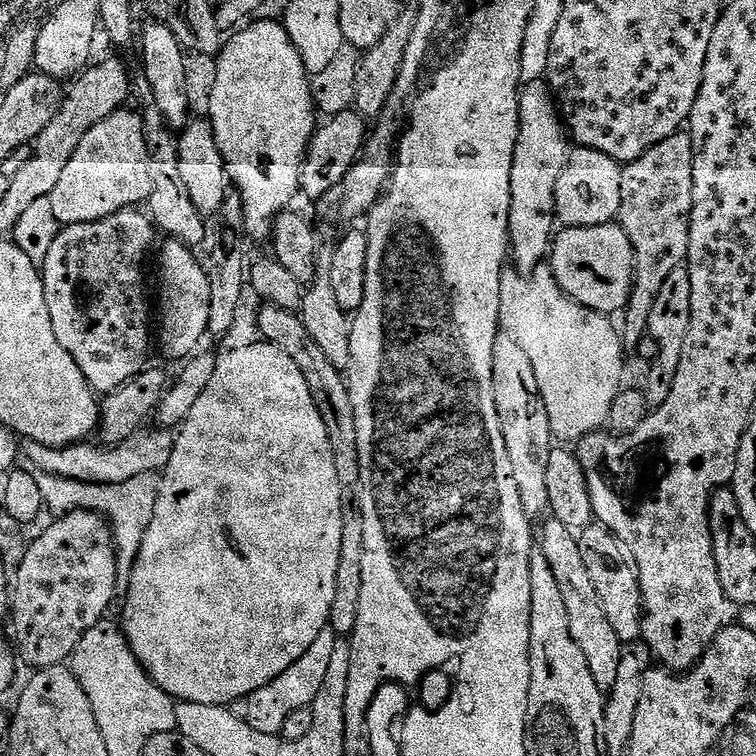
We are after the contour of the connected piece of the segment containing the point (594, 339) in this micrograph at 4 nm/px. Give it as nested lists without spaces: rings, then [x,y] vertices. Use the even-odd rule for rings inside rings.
[[[536,266],[533,272],[528,272],[524,276],[519,276],[518,273],[512,272],[512,270],[505,271],[503,278],[500,280],[500,304],[501,307],[508,308],[518,324],[519,328],[524,334],[523,343],[526,345],[529,352],[532,354],[532,361],[536,367],[536,373],[538,374],[538,386],[542,390],[544,395],[544,401],[548,407],[548,412],[552,416],[553,421],[557,425],[560,424],[592,424],[588,426],[596,426],[596,423],[600,419],[607,417],[611,410],[612,403],[615,396],[618,394],[622,381],[625,379],[624,375],[624,355],[626,355],[626,349],[624,347],[624,341],[622,339],[622,332],[619,327],[616,328],[612,325],[612,320],[608,316],[603,316],[600,312],[595,312],[592,308],[587,308],[584,304],[579,304],[576,300],[571,300],[566,293],[560,289],[560,284],[552,276],[552,272],[548,268],[540,268],[544,266]]]

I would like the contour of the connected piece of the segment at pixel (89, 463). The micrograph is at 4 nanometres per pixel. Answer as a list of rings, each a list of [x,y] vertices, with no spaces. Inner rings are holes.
[[[148,432],[131,436],[128,440],[109,443],[108,448],[95,448],[92,442],[76,442],[69,446],[40,446],[36,460],[45,472],[54,472],[74,479],[113,484],[130,478],[138,472],[149,472],[172,451],[173,433]]]

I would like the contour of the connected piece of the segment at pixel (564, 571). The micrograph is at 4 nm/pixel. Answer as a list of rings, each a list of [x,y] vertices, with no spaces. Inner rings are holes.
[[[549,518],[544,524],[542,551],[560,583],[562,598],[566,601],[566,618],[570,622],[570,634],[574,642],[578,642],[582,654],[586,654],[586,664],[590,666],[590,674],[594,674],[594,682],[598,682],[601,692],[607,694],[611,692],[617,678],[622,641],[618,638],[606,610],[602,610],[589,557],[577,533],[555,518]]]

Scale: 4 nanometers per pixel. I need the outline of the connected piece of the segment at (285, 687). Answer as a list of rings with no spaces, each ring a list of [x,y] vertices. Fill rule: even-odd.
[[[331,627],[323,628],[318,638],[310,642],[308,649],[286,671],[275,676],[269,684],[252,689],[246,700],[248,723],[257,728],[259,732],[280,734],[283,730],[283,723],[286,722],[286,718],[292,711],[298,707],[311,705],[316,699],[318,690],[322,690],[322,682],[326,678],[326,666],[330,666],[330,654],[334,650],[337,639]]]

